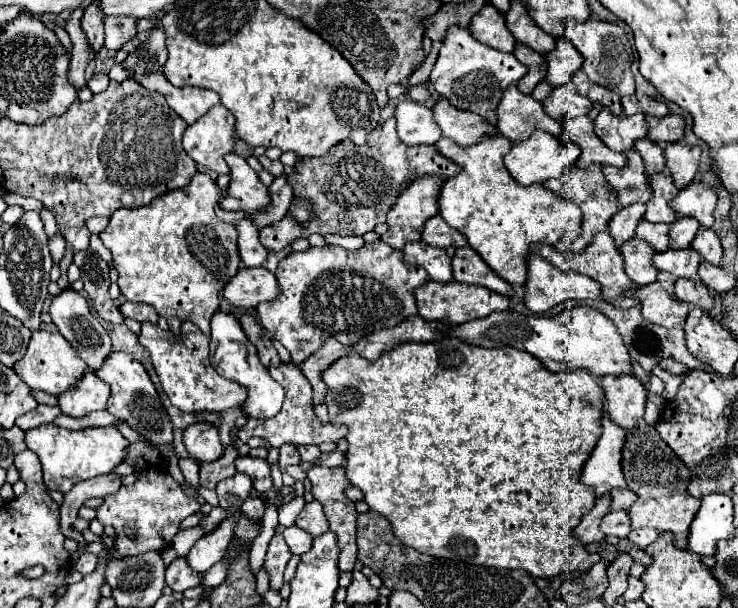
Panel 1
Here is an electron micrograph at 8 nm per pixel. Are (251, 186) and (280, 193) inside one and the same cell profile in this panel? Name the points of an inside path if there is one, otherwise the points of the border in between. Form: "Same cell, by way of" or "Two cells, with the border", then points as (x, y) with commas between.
Two cells, with the border (250, 217), (254, 216), (254, 214), (258, 214), (258, 212), (265, 211), (266, 208), (270, 206), (271, 194), (269, 188)

